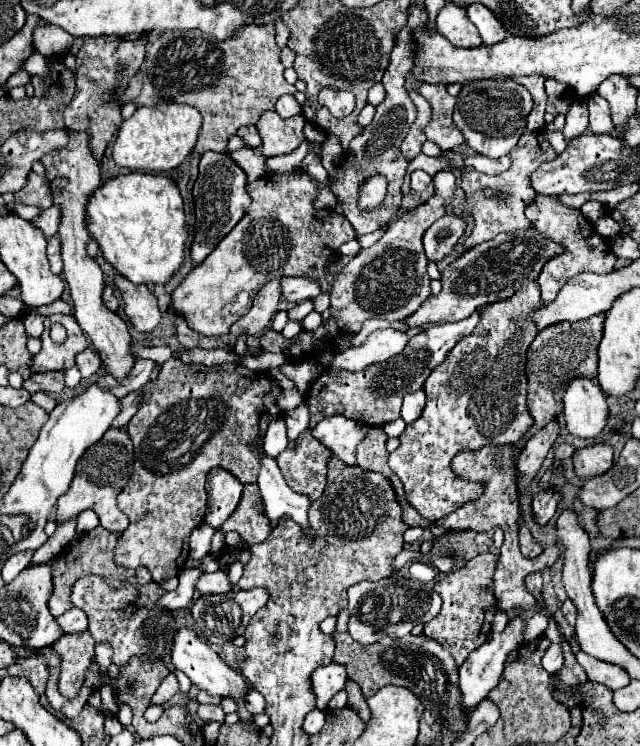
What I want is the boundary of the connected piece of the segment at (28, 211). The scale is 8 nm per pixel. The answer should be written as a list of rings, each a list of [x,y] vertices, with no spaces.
[[[14,203],[13,210],[20,215],[23,219],[31,220],[32,217],[41,214],[42,209],[35,206],[28,206],[21,203]]]

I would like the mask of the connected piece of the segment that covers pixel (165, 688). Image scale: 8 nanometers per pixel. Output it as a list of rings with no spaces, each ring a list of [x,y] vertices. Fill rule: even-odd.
[[[170,673],[170,675],[162,681],[162,685],[158,687],[158,691],[154,693],[154,697],[152,697],[152,705],[162,705],[162,703],[170,701],[178,691],[180,691],[180,685],[176,683],[176,675]]]

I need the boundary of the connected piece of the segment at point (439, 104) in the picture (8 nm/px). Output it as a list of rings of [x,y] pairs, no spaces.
[[[422,83],[416,89],[432,107],[432,119],[426,125],[424,133],[428,141],[434,141],[442,151],[456,149],[464,143],[460,129],[452,121],[452,109],[456,105],[456,97],[452,97],[444,85]]]

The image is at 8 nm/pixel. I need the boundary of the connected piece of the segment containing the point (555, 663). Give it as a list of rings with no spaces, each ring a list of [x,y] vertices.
[[[552,643],[552,645],[546,649],[544,657],[542,657],[542,667],[552,675],[552,673],[556,673],[558,669],[562,669],[562,663],[564,663],[564,659],[562,659],[562,647],[560,647],[558,643]]]

